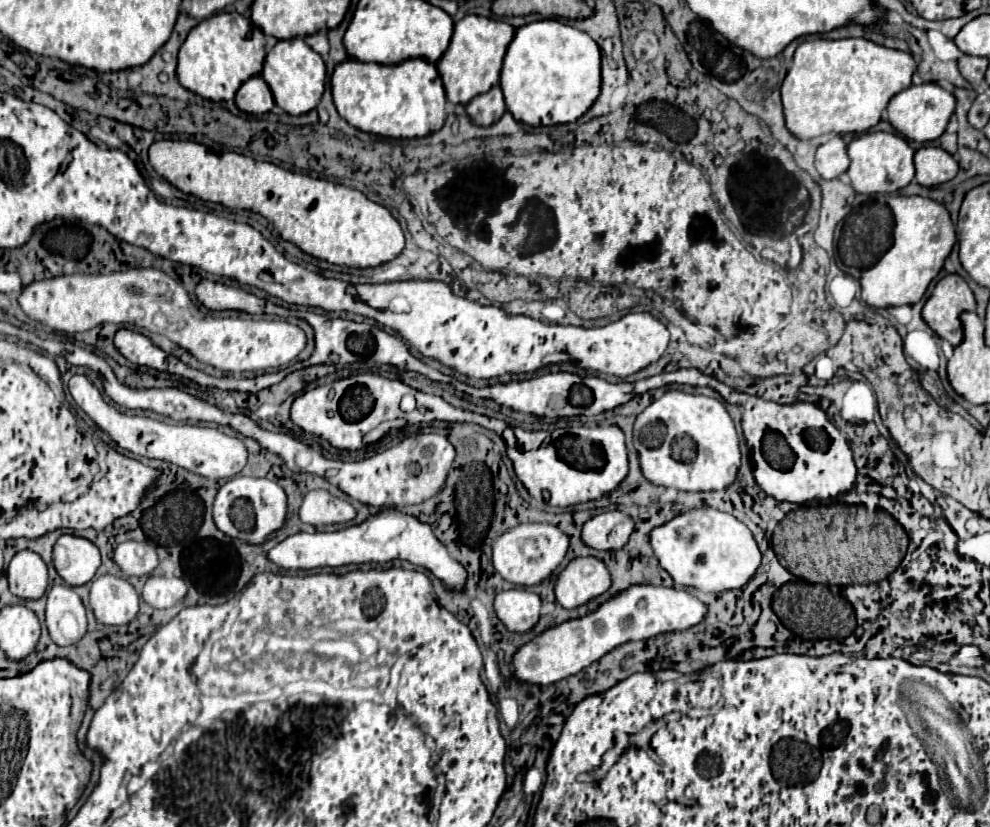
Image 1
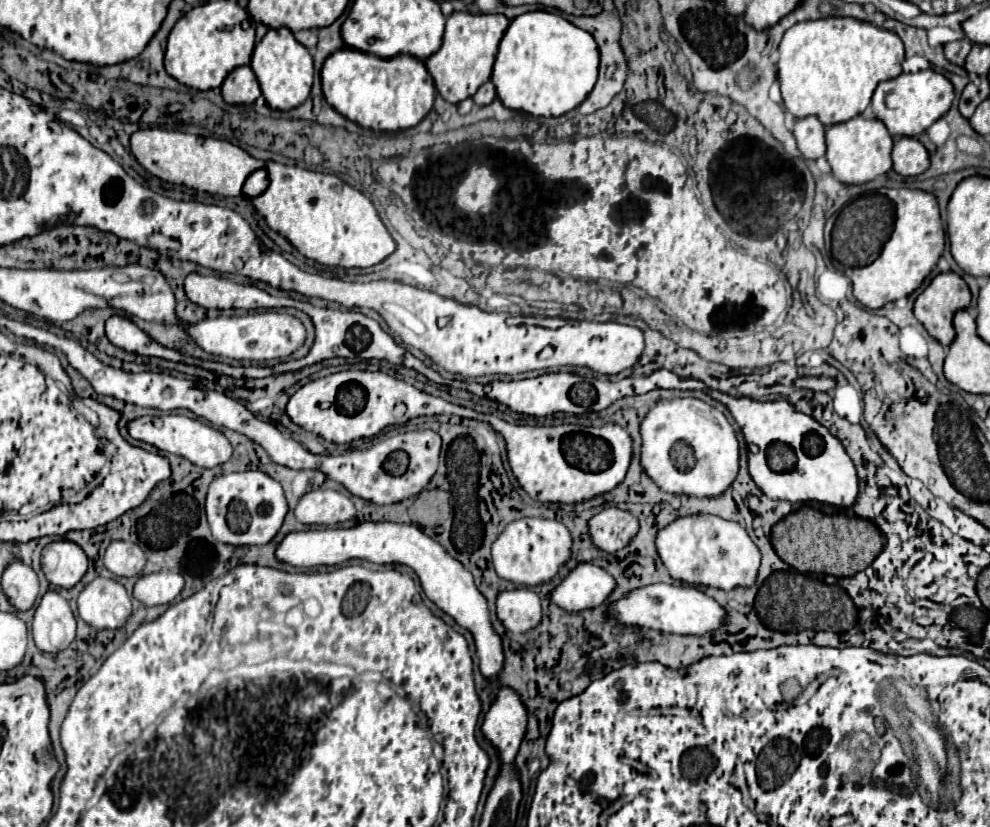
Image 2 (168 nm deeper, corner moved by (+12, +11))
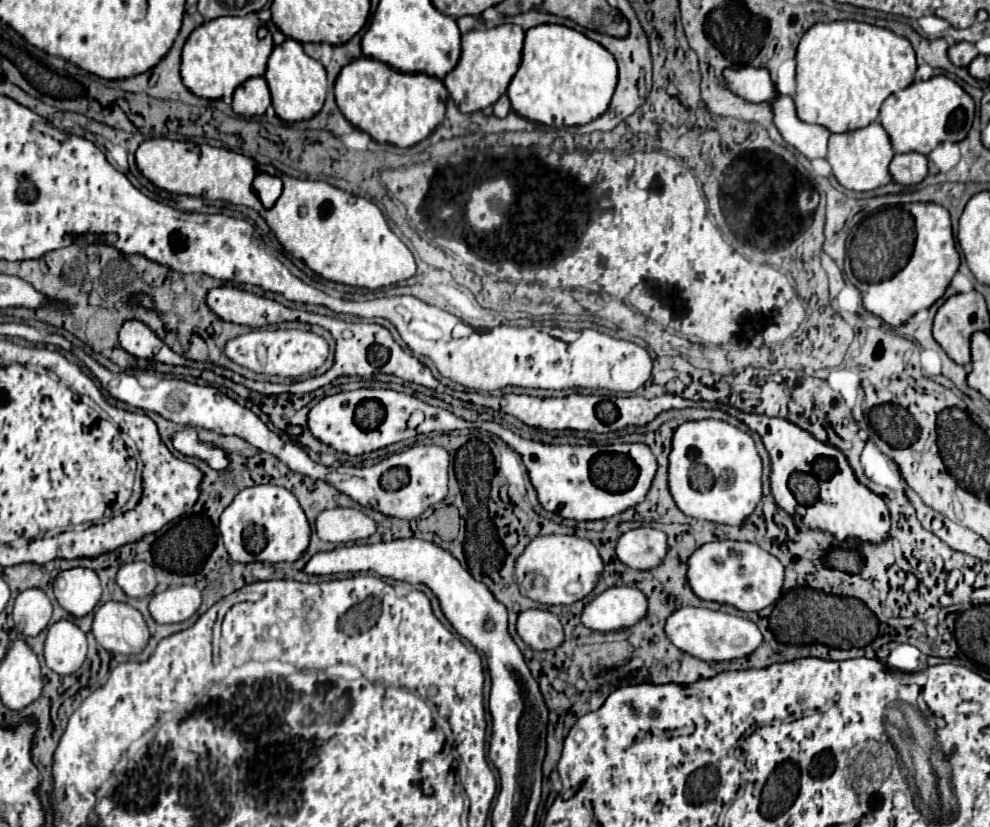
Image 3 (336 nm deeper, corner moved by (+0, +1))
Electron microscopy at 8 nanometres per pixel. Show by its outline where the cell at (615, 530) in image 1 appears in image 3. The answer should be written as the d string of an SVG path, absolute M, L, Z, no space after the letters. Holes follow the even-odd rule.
M634 528L624 532L616 544L616 556L622 564L636 570L650 570L662 562L666 554L666 534L654 528Z

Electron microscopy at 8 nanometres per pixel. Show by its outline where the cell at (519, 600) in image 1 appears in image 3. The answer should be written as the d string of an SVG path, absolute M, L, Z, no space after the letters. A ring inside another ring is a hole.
M530 608L520 612L516 630L532 650L550 650L560 646L564 640L558 616L542 608Z

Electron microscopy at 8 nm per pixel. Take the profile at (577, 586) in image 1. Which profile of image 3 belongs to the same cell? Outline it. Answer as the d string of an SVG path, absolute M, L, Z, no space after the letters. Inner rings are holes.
M612 586L582 610L582 624L598 632L634 626L646 614L646 596L630 586Z

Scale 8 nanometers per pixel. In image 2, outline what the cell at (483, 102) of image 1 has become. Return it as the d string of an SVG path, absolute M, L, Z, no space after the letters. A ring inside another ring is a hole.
M492 82L482 84L482 86L478 88L478 92L474 94L474 102L476 102L478 106L486 106L486 104L490 104L494 98L496 98L496 88L494 88Z

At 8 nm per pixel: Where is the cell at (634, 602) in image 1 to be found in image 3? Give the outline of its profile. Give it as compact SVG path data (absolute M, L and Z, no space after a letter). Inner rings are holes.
M682 606L680 610L672 612L666 620L664 630L676 648L680 648L682 652L688 652L690 656L696 656L700 660L706 660L706 662L734 660L734 658L748 656L762 642L762 634L754 622L734 616L734 614L720 612L720 610L696 608L696 606Z

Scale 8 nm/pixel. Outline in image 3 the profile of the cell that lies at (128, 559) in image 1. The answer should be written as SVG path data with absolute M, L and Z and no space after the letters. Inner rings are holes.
M128 562L120 566L116 582L126 592L126 596L142 598L154 592L156 574L146 562Z

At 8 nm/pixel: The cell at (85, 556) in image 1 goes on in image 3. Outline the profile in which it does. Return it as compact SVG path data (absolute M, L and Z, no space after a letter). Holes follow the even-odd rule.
M70 568L56 576L54 596L72 616L86 616L100 600L102 588L98 574L90 568Z

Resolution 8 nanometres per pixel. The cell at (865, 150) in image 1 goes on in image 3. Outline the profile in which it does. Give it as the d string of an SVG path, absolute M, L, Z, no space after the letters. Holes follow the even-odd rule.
M872 122L866 128L860 128L854 132L832 134L828 142L828 156L826 156L826 160L832 164L836 180L844 188L856 190L856 192L876 190L892 182L892 174L888 170L892 158L894 158L894 148L880 122Z

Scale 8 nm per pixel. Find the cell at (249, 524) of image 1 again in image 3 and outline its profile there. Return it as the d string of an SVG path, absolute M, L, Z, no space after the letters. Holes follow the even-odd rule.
M258 484L236 494L220 516L220 534L234 562L294 562L310 542L310 526L296 496L272 484Z

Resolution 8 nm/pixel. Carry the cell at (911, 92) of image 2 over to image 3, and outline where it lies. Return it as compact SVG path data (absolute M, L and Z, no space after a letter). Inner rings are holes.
M932 76L926 82L914 82L910 86L906 86L904 90L898 90L896 94L890 94L882 108L880 108L880 122L884 126L884 130L890 136L890 142L894 146L894 150L900 152L920 152L920 154L930 154L940 142L950 140L950 142L958 142L962 140L974 120L974 100L948 76Z

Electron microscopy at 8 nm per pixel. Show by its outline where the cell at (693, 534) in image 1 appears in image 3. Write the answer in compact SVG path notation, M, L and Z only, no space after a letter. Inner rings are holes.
M720 540L698 546L688 556L688 584L702 600L730 604L742 612L756 612L780 598L784 566L754 542Z

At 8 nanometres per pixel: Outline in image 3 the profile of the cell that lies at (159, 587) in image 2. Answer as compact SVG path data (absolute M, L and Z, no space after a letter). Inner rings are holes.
M174 586L150 600L150 614L158 624L188 620L200 606L202 594L196 586Z

